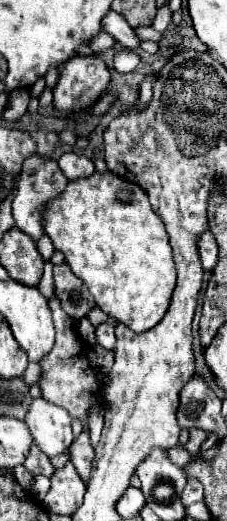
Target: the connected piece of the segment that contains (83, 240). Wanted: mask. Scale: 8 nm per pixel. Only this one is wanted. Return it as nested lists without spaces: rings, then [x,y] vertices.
[[[93,172],[89,178],[73,180],[61,196],[47,202],[43,230],[107,316],[133,332],[147,332],[163,318],[175,286],[175,262],[163,220],[155,216],[137,184],[113,172]]]

